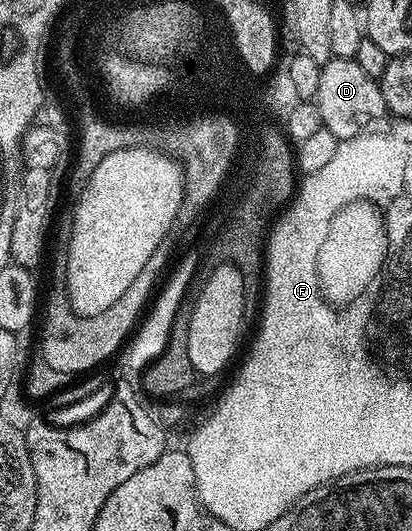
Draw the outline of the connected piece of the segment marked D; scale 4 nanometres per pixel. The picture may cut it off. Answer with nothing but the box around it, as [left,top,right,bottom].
[315,58,387,142]

